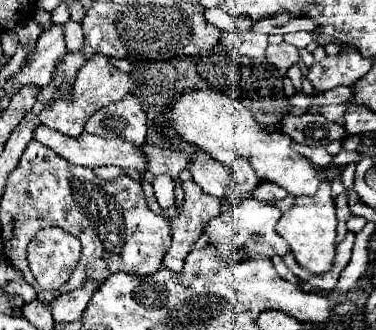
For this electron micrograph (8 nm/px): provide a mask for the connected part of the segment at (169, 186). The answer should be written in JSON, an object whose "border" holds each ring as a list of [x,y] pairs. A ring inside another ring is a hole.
{"border":[[[169,177],[157,179],[157,191],[155,191],[155,197],[157,197],[157,201],[159,201],[161,207],[173,205],[173,201],[175,201],[175,195],[173,195],[173,179],[169,179]]]}

